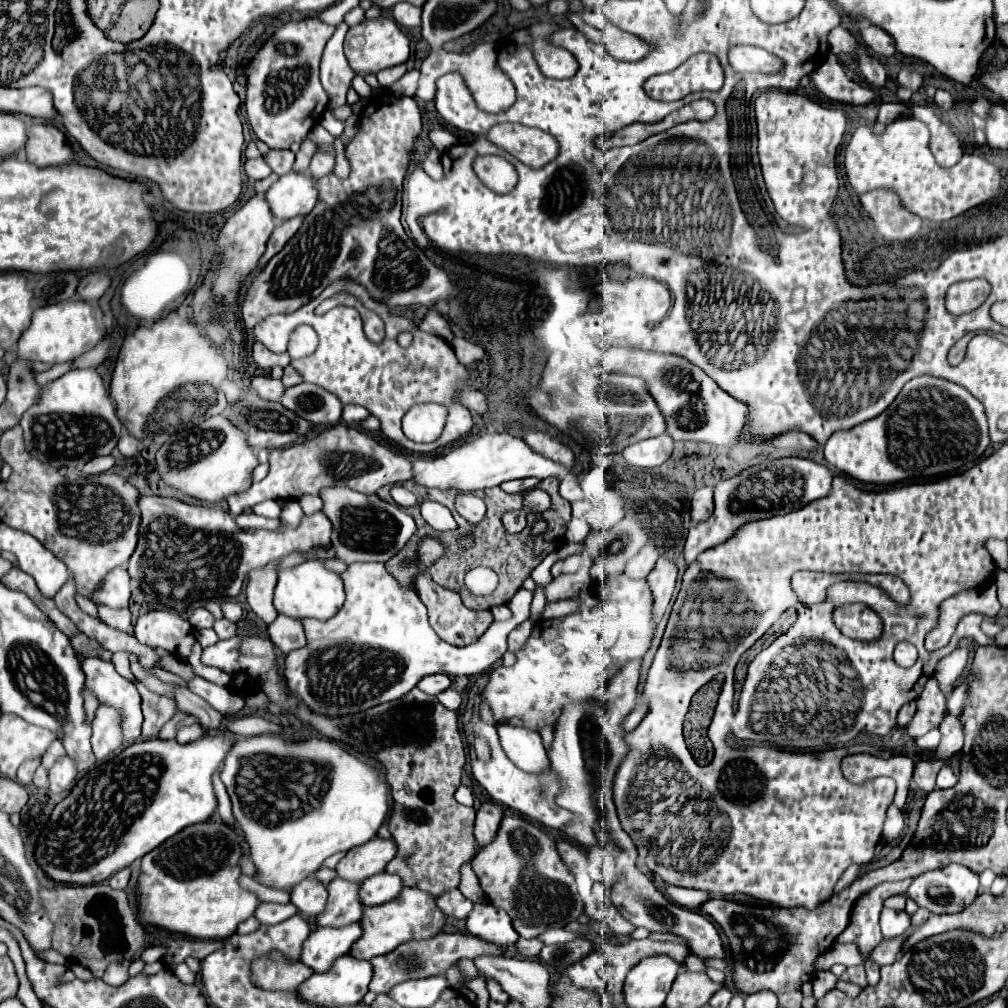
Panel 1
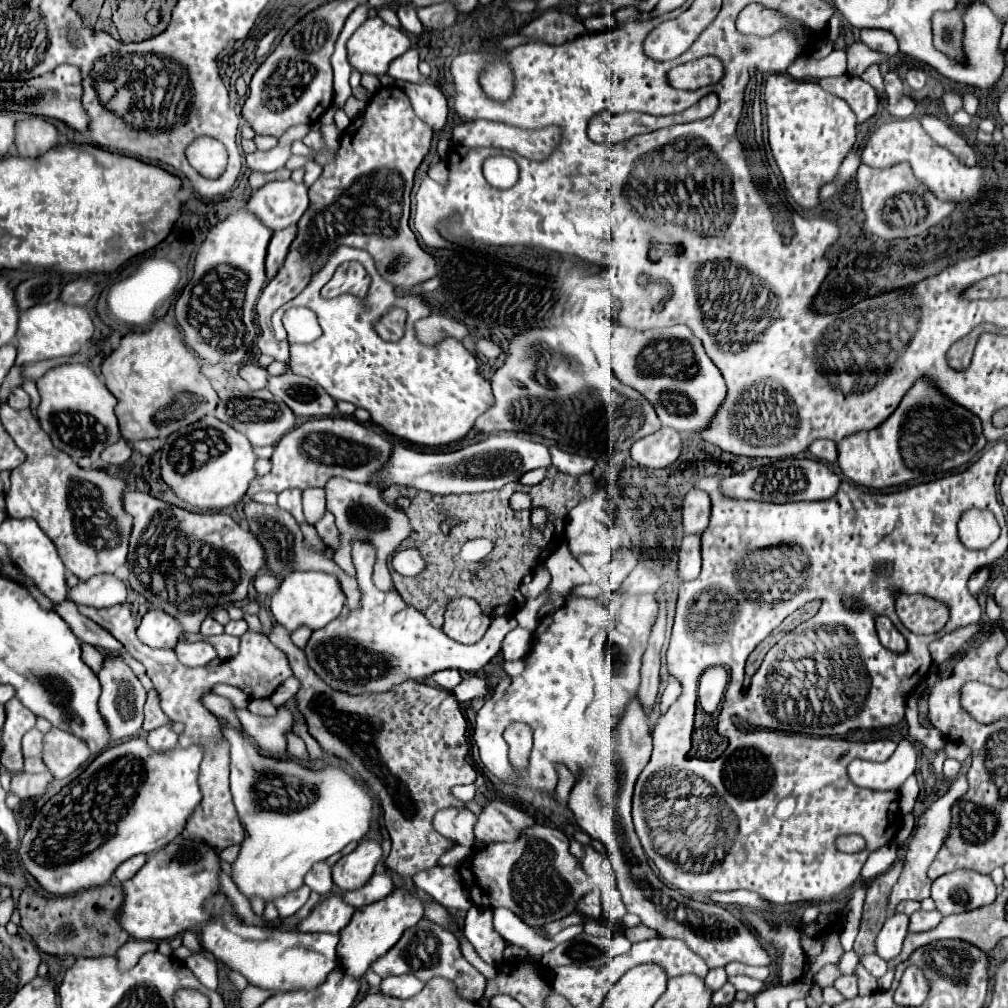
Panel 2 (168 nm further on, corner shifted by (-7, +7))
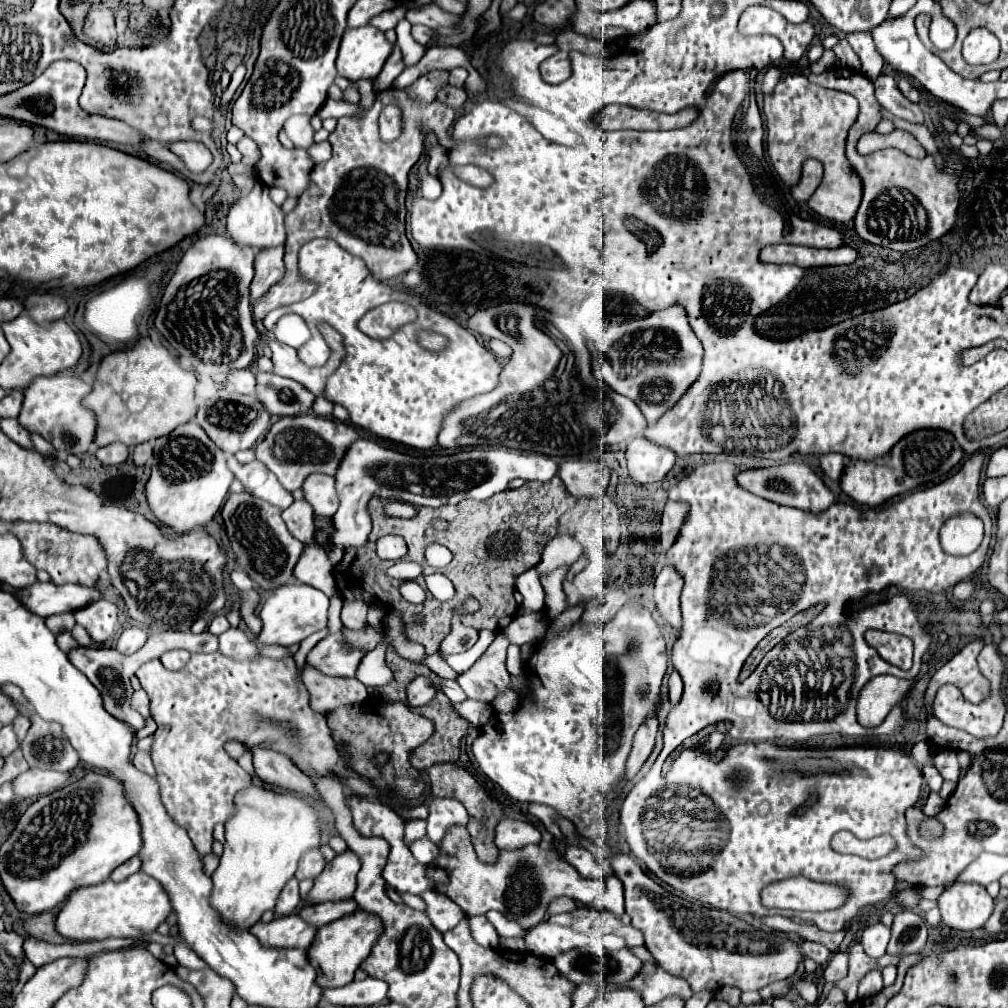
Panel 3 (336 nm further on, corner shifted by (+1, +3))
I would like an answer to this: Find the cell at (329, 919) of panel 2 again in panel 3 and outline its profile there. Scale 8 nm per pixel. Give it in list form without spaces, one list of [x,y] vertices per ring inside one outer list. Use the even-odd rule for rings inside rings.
[[[292,913],[292,915],[278,917],[270,923],[260,921],[250,931],[256,933],[256,937],[260,937],[260,941],[264,941],[264,945],[268,945],[270,949],[272,947],[306,949],[306,947],[310,947],[318,929],[308,925],[298,915]]]

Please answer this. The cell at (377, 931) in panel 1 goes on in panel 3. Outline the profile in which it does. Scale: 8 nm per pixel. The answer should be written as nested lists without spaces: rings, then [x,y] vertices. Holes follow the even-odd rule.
[[[362,909],[320,927],[316,933],[316,941],[312,941],[312,945],[308,947],[308,961],[312,961],[312,965],[316,965],[318,985],[320,987],[348,985],[354,979],[354,971],[370,955],[372,945],[376,943],[380,933],[382,933],[380,917],[376,917],[368,911],[362,911]]]

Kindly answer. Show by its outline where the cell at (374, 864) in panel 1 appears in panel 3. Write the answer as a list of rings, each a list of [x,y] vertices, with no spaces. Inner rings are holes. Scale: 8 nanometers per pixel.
[[[346,851],[336,855],[330,863],[326,863],[320,877],[316,877],[314,887],[306,895],[306,905],[350,899],[356,891],[358,871],[360,859],[356,853]]]

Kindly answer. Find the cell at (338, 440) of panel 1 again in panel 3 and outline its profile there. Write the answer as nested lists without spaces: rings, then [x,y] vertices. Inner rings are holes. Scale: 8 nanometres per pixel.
[[[298,415],[298,417],[280,417],[266,437],[254,447],[254,455],[262,461],[288,491],[300,489],[302,481],[312,473],[334,475],[344,451],[350,443],[358,439],[358,433],[352,425],[318,415]]]

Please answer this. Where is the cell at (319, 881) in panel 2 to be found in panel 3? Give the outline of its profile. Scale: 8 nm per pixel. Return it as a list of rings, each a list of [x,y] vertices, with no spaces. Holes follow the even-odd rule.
[[[310,849],[308,853],[304,853],[304,857],[300,859],[300,865],[298,865],[298,869],[296,869],[296,877],[302,881],[302,879],[306,879],[306,877],[318,877],[320,873],[322,873],[322,869],[324,869],[324,865],[326,865],[326,861],[324,861],[324,857],[322,857],[322,853],[318,851],[318,849]]]

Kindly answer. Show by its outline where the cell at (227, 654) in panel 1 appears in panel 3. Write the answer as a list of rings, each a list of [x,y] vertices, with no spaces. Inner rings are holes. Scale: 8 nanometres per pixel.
[[[172,649],[172,651],[168,651],[168,653],[164,653],[164,655],[160,657],[160,663],[162,663],[166,669],[182,669],[182,667],[186,665],[188,657],[190,657],[188,651],[184,651],[184,649]]]

